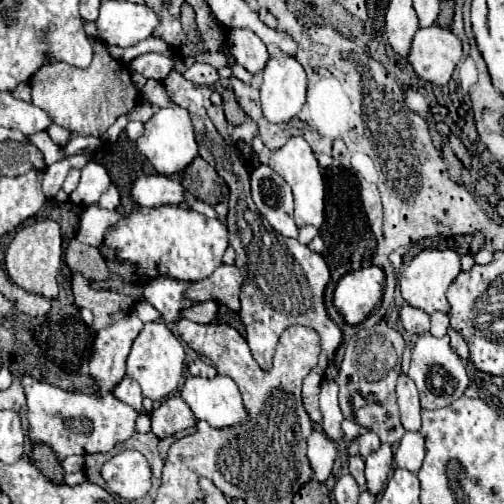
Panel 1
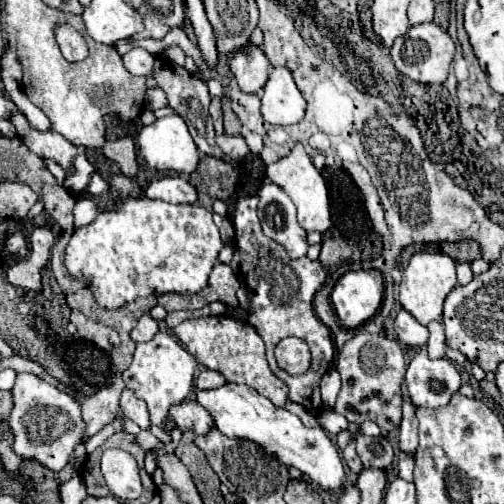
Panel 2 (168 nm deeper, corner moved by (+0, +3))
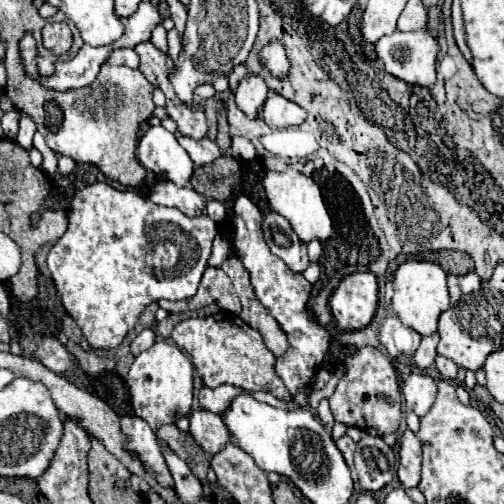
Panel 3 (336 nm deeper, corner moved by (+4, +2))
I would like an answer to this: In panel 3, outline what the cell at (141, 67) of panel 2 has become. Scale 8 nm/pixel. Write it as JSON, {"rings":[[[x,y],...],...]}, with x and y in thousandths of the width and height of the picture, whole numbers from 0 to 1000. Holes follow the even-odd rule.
{"rings":[[[226,97],[214,113],[218,129],[250,129],[258,137],[274,137],[278,129],[278,113],[266,97]]]}

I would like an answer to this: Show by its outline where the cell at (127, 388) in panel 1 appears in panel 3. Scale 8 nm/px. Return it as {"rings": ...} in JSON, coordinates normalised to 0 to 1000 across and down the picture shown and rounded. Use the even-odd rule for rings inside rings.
{"rings":[[[246,823],[238,831],[240,851],[254,863],[250,891],[266,895],[290,923],[290,931],[306,935],[317,962],[341,966],[345,954],[337,946],[337,935],[329,927],[329,915],[317,899],[317,887],[310,879],[310,863],[294,847],[294,839],[270,823]]]}

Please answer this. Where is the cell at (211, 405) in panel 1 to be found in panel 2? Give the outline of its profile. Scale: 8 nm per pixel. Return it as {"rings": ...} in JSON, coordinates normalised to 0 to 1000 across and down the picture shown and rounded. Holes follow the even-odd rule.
{"rings":[[[444,762],[440,770],[425,774],[393,774],[389,798],[421,821],[429,849],[440,861],[448,861],[452,869],[476,869],[512,881],[516,889],[524,889],[524,897],[532,897],[571,929],[591,929],[635,972],[663,976],[687,964],[683,921],[647,857],[635,845],[603,845],[587,821],[571,817],[567,810],[548,810],[504,770],[488,762]]]}

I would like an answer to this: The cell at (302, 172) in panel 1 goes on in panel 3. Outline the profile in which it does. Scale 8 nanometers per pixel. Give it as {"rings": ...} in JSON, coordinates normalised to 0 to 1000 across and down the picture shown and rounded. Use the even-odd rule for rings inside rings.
{"rings":[[[571,331],[560,343],[532,339],[520,367],[524,367],[528,391],[536,399],[536,411],[575,438],[575,446],[587,458],[587,466],[595,470],[595,478],[603,478],[603,482],[611,482],[619,474],[647,478],[659,466],[659,435],[655,435],[647,403],[639,395],[635,371],[627,367],[627,359],[619,351],[607,351],[603,343],[579,343],[579,331]]]}

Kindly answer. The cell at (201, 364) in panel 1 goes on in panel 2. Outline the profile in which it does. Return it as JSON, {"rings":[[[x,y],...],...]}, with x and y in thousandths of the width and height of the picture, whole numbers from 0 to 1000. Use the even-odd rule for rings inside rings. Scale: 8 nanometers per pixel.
{"rings":[[[401,730],[393,738],[393,750],[389,750],[393,774],[421,774],[421,770],[437,770],[444,762],[448,762],[448,750],[437,738],[425,738],[425,734],[413,734],[413,730]]]}

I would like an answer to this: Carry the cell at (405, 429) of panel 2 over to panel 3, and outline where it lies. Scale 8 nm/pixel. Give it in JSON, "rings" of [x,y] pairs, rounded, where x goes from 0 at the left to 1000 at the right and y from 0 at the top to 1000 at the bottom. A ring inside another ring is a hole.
{"rings":[[[806,851],[794,867],[794,919],[790,919],[790,946],[802,966],[825,966],[833,954],[833,911],[837,891],[825,863]]]}

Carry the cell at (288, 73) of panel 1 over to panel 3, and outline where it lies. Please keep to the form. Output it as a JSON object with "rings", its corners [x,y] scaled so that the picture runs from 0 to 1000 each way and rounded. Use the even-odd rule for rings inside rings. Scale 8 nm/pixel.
{"rings":[[[532,185],[532,196],[520,212],[520,236],[536,252],[575,252],[575,248],[595,248],[607,236],[607,220],[571,200],[567,192],[556,192],[552,185]]]}

